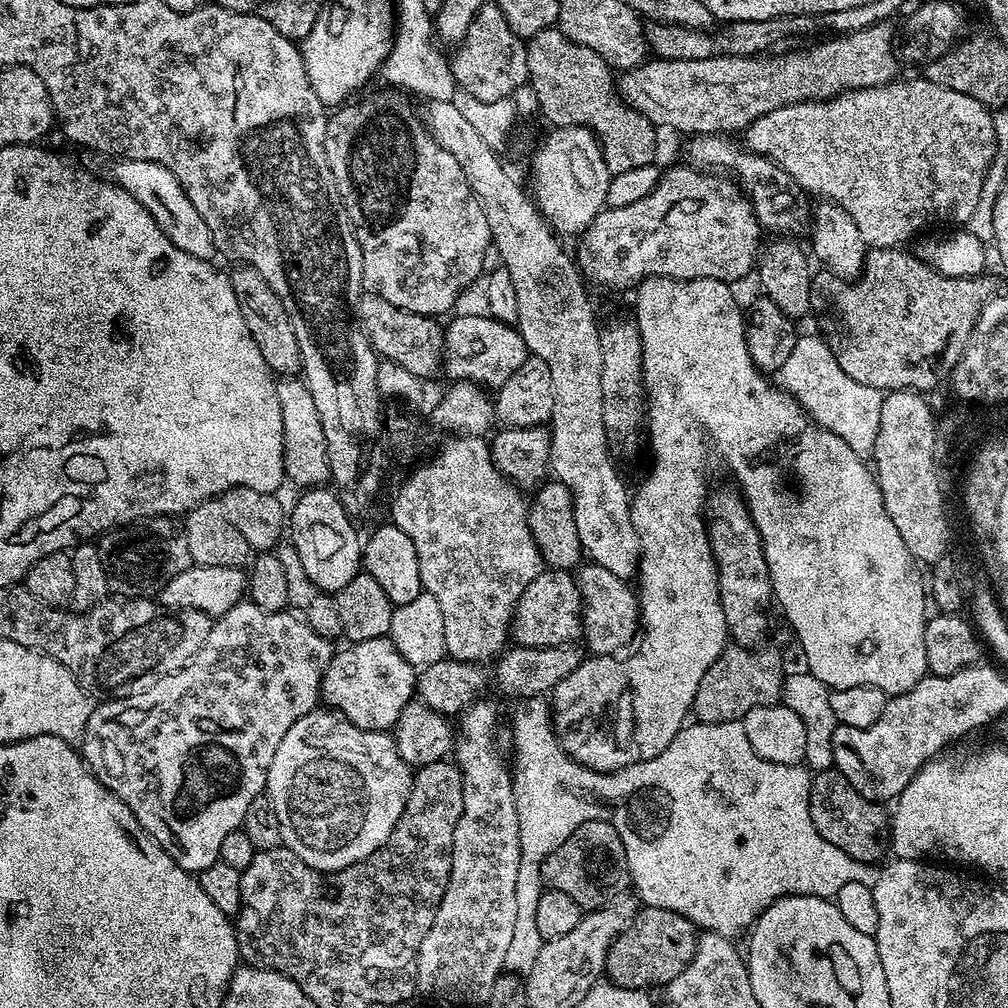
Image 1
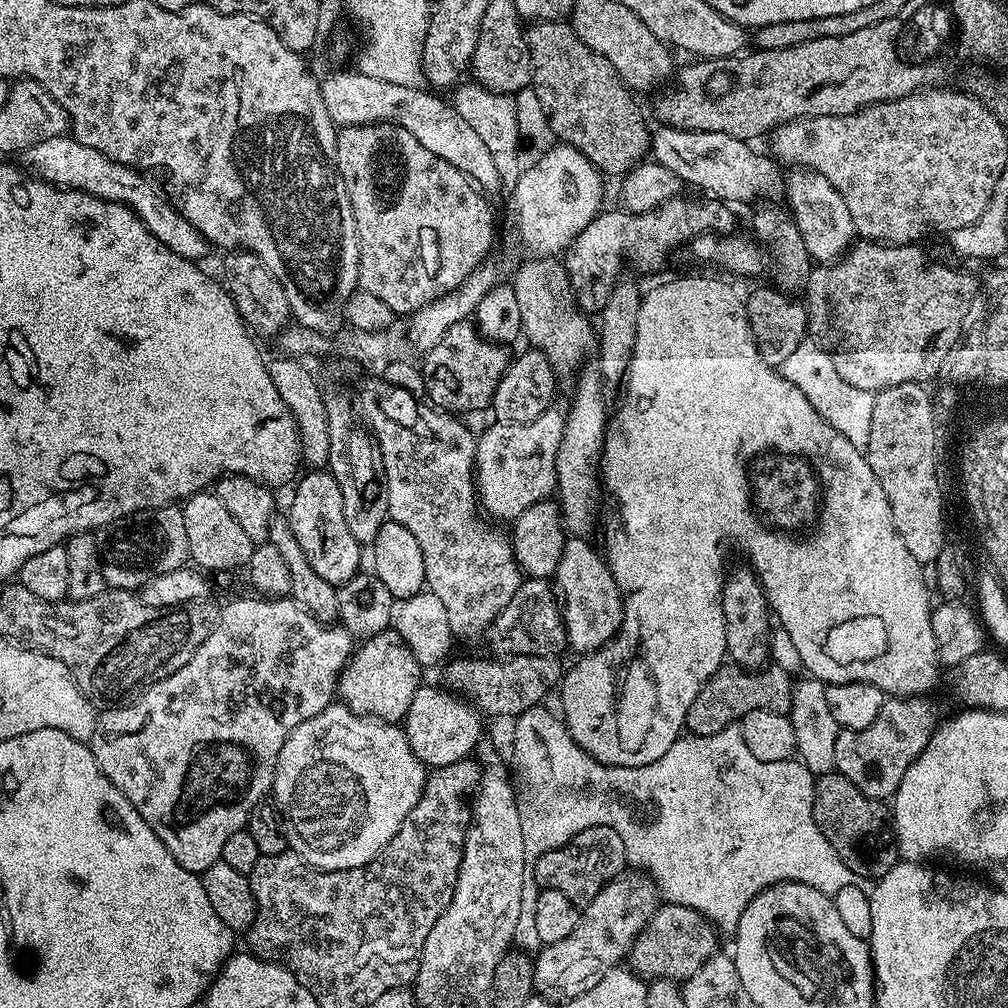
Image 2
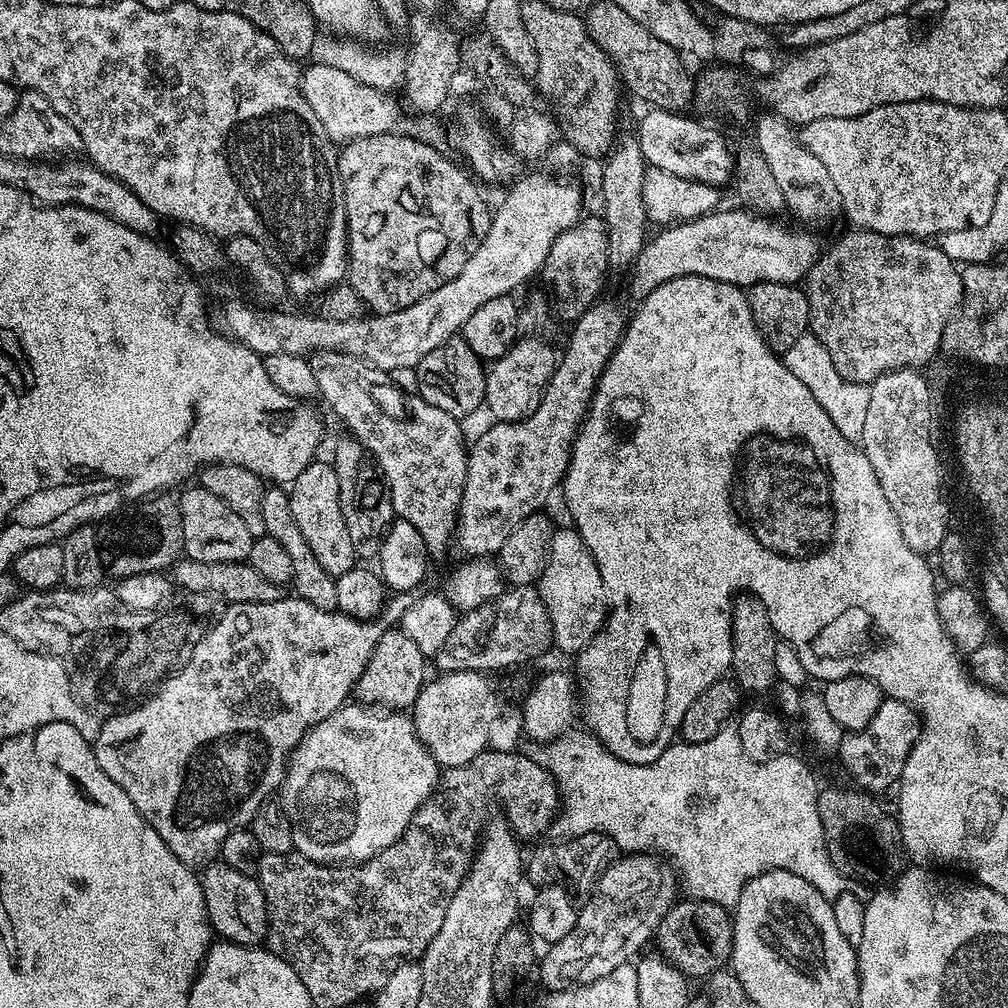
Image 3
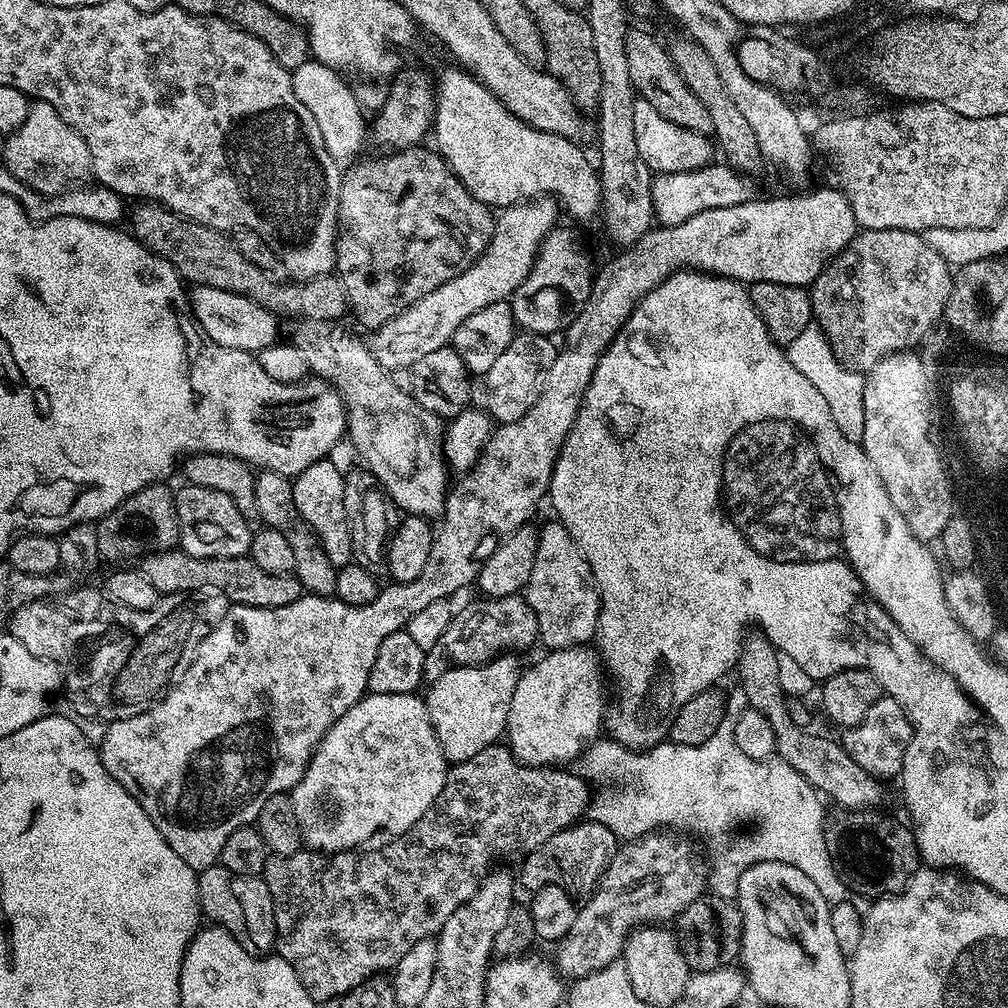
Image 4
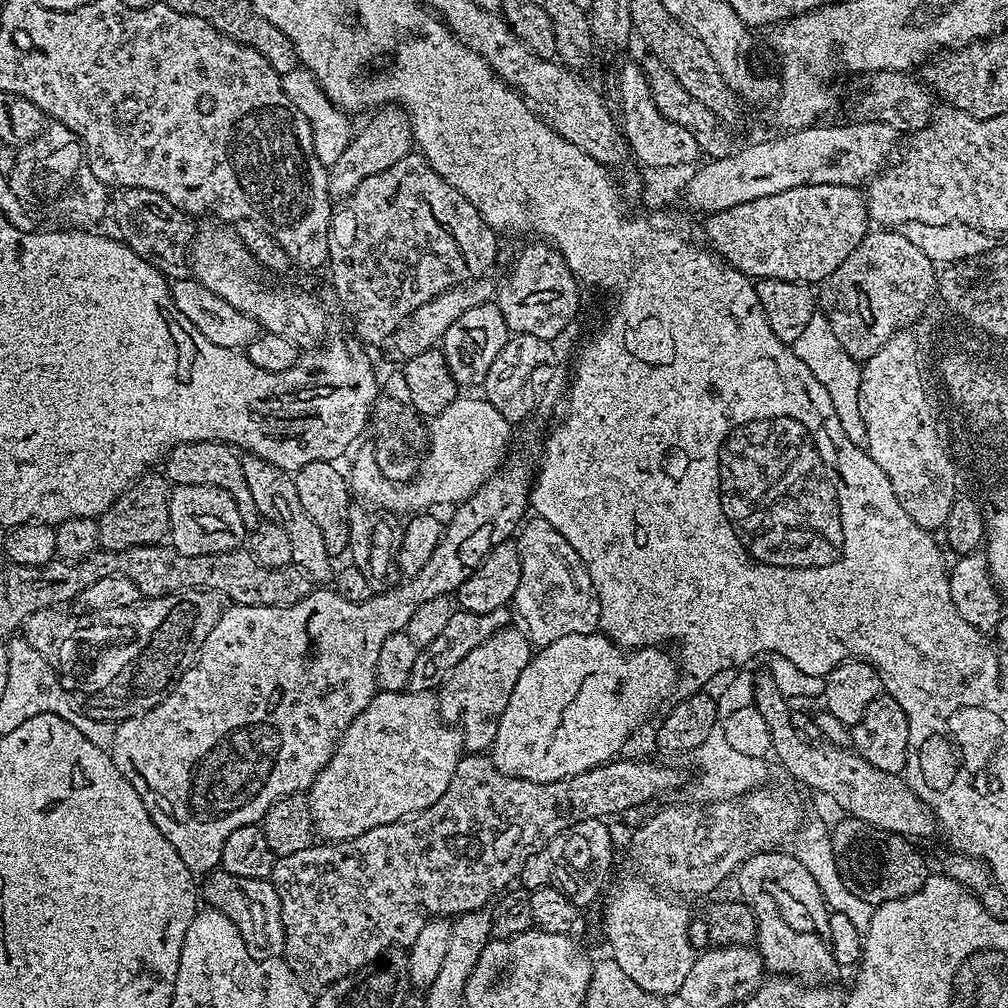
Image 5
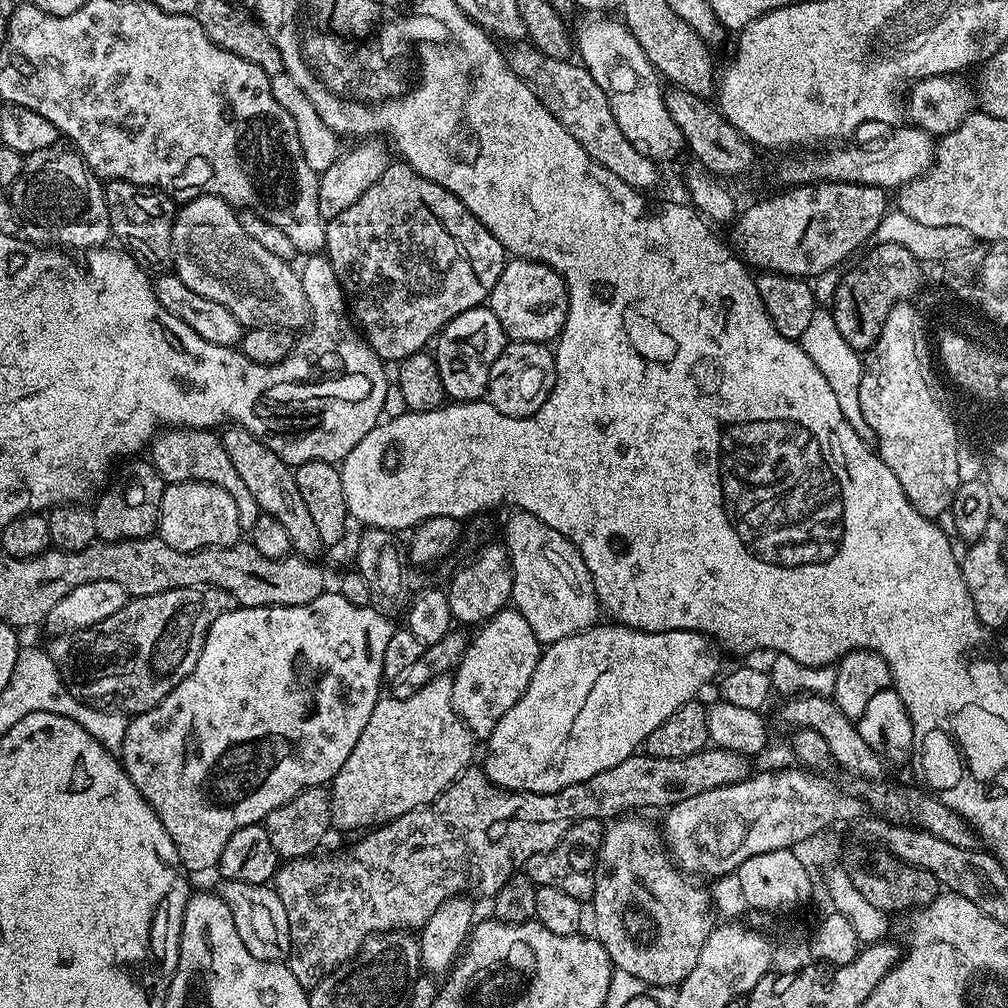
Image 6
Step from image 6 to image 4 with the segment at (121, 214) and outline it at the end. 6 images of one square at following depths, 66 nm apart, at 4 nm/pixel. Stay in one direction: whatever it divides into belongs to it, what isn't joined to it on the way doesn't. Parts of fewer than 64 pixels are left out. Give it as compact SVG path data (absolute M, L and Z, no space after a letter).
M140 202L135 206L137 208L133 212L131 209L130 212L131 235L135 236L155 256L161 256L166 262L170 262L170 266L174 266L189 285L205 284L217 287L218 290L228 290L234 294L244 295L256 302L258 306L280 316L286 314L292 316L291 318L329 322L340 322L344 312L346 316L348 295L339 276L329 274L313 280L291 282L292 284L277 283L267 272L246 259L236 249L231 239L218 229L202 226L193 220L186 220L169 208L163 208L161 204Z

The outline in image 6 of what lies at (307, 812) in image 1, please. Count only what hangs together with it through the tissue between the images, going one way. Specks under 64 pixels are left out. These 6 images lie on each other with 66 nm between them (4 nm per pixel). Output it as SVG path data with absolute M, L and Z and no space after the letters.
M445 674L434 678L422 690L410 694L410 698L381 698L374 706L374 714L370 714L370 722L366 722L366 730L362 730L362 738L354 742L354 750L350 750L350 758L338 770L338 774L333 778L330 785L330 795L332 798L332 824L340 828L356 828L359 824L368 824L364 826L376 826L381 822L397 820L402 814L406 814L412 809L424 807L431 801L434 801L465 771L472 763L472 744L474 737L472 731L464 725L459 714L452 709L452 676Z

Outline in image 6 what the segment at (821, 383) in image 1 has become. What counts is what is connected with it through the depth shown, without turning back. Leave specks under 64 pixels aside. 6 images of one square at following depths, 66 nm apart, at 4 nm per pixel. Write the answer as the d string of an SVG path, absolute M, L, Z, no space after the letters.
M818 306L814 310L814 318L810 318L806 331L800 335L798 342L802 350L810 356L810 362L814 362L814 366L822 370L822 378L826 378L830 390L834 390L838 406L842 410L842 418L846 418L846 422L854 426L854 434L858 434L858 438L871 441L873 434L858 402L858 386L862 382L864 362L861 353L854 346L850 346L846 338L842 338L842 333L838 331L838 322L834 322L832 313L827 307Z

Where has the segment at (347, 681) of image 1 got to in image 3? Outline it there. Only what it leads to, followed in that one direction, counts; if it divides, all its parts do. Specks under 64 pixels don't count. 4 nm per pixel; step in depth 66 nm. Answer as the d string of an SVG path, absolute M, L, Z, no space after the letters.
M389 630L382 634L382 638L374 646L374 654L370 654L370 662L358 678L354 689L354 696L365 706L383 706L388 710L408 710L424 689L426 657L412 639L399 630Z

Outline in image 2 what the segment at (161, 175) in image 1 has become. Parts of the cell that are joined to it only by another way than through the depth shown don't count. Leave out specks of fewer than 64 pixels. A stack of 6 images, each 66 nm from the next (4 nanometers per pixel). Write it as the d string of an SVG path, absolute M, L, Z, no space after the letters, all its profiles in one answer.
M71 134L46 138L42 142L25 148L22 153L23 163L40 179L55 184L57 188L75 188L103 200L124 204L174 254L193 262L203 261L203 256L210 251L207 238L194 227L181 212L173 206L171 199L166 198L147 180L145 173L139 168L131 168L122 162L114 162L106 158L106 154L98 154L98 150L90 150L90 146L82 146Z

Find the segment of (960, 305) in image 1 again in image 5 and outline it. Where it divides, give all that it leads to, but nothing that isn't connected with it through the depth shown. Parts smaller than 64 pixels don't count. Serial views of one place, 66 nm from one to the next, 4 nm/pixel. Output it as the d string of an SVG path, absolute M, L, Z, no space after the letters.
M872 230L854 246L850 258L818 285L818 308L830 322L842 350L858 362L869 360L896 324L916 315L931 291L937 265L900 230Z

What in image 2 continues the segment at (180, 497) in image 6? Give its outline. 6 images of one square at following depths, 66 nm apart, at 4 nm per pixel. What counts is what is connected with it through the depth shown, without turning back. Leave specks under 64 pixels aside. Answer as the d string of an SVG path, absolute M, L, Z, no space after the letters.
M205 490L194 493L193 496L183 501L182 511L184 521L186 522L188 554L191 563L197 569L203 570L208 574L213 574L212 572L228 572L231 568L243 569L248 565L252 557L254 542L250 538L250 534L246 534L246 530L242 530L242 526L238 526L238 521L234 519L234 514L230 514L230 510L226 510L226 506L222 506L222 502L216 497L215 491Z

